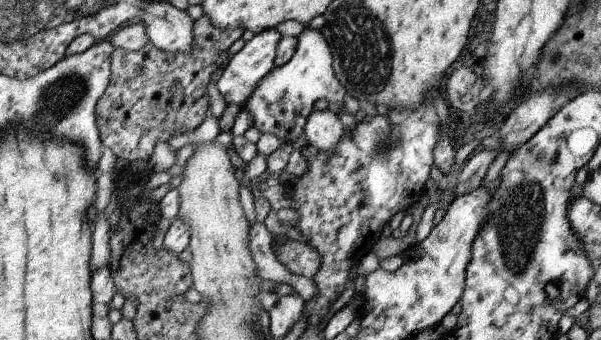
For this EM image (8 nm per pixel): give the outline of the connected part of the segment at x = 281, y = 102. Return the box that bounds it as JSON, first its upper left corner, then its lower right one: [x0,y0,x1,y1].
[242,28,345,143]

